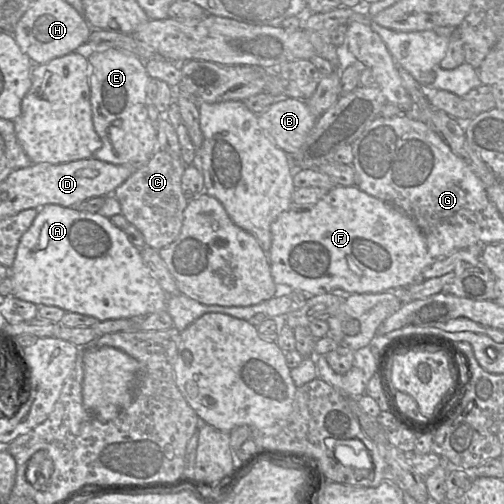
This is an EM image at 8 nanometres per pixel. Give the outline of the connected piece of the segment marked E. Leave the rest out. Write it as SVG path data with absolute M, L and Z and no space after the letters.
M114 48L93 51L87 60L92 121L102 141L102 147L92 157L115 165L131 166L136 169L142 167L158 150L156 125L150 121L147 112L146 87L149 75L144 66L145 62L131 53L124 53Z

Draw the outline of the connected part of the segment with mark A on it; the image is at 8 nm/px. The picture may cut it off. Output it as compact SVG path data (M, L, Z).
M47 204L38 210L30 228L22 235L14 263L9 269L12 296L37 306L55 306L65 312L91 316L100 322L114 319L139 320L166 310L168 294L145 266L140 249L109 218L74 207Z

